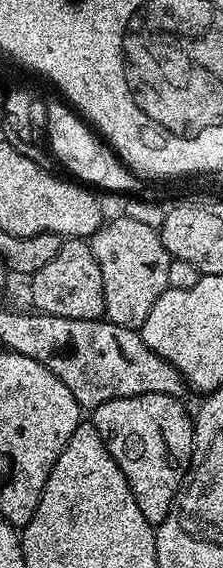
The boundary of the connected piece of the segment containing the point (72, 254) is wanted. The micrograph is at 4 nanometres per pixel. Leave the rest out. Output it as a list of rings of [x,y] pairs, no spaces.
[[[82,237],[66,238],[61,251],[57,251],[57,255],[53,255],[53,260],[45,263],[41,271],[30,274],[29,281],[31,281],[31,301],[35,304],[32,306],[38,312],[65,319],[89,319],[90,321],[98,321],[104,316],[105,291],[101,283],[101,267],[93,255],[90,244]]]

